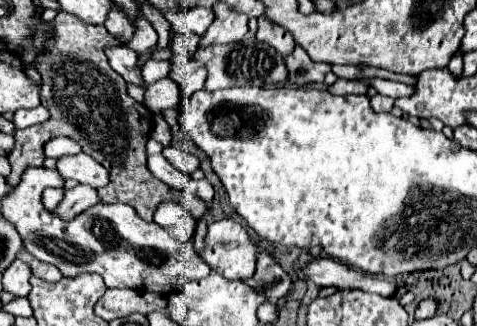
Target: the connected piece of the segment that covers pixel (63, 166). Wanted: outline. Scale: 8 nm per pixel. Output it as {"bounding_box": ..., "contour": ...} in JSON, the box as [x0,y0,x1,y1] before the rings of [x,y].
{"bounding_box":[57,152,109,188],"contour":[[[83,152],[77,156],[59,158],[57,170],[61,172],[63,178],[73,178],[79,184],[89,184],[93,188],[101,188],[109,184],[109,172]]]}

